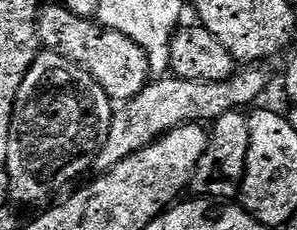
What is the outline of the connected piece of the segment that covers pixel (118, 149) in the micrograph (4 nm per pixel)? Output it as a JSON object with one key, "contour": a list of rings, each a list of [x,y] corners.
{"contour":[[[250,64],[234,72],[233,76],[225,79],[223,82],[199,82],[187,81],[176,77],[166,77],[160,80],[152,80],[142,89],[142,91],[127,102],[120,104],[113,113],[112,121],[108,134],[101,141],[98,151],[93,159],[94,168],[104,173],[109,171],[119,161],[130,160],[133,154],[146,150],[156,139],[160,139],[164,134],[176,130],[184,123],[212,123],[225,112],[240,110],[248,107],[255,99],[259,98],[261,93],[268,87],[271,81],[271,75],[267,68],[262,64]]]}

